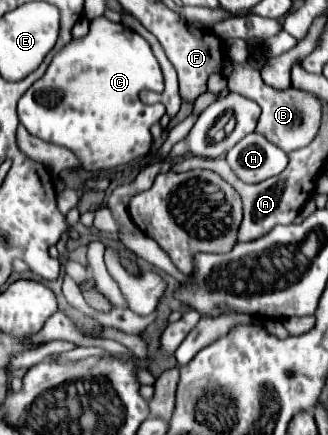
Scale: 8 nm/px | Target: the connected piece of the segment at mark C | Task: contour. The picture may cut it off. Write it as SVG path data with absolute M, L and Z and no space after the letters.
M96 17L90 21L88 35L82 39L72 39L62 51L58 51L48 65L44 77L38 79L20 97L18 117L30 135L74 151L82 169L114 169L150 153L150 127L158 123L160 117L166 113L162 103L146 105L140 101L138 95L144 89L156 93L164 91L164 77L148 41L134 33L130 27L124 27L122 23L112 23L106 17Z

